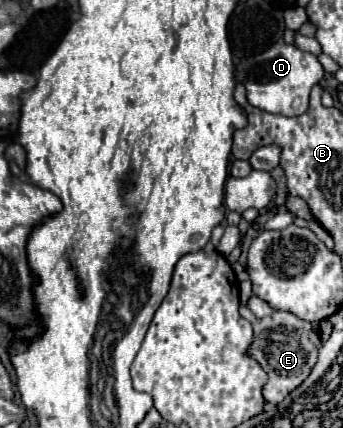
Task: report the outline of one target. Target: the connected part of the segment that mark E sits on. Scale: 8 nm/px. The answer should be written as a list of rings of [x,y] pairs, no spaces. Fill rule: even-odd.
[[[241,306],[239,314],[253,326],[253,342],[247,350],[247,356],[255,358],[255,362],[259,362],[259,366],[269,376],[267,384],[263,386],[263,398],[271,404],[279,404],[291,390],[295,390],[309,376],[313,364],[317,362],[317,352],[323,344],[317,326],[299,320],[291,312],[273,312],[265,318],[257,318],[253,312],[249,312],[247,306]]]

